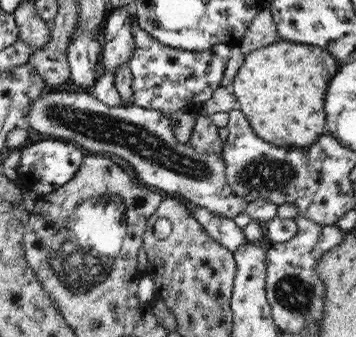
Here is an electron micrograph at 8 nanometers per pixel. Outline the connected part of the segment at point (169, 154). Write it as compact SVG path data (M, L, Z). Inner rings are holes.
M47 90L38 99L33 100L31 108L19 121L20 124L17 127L32 127L32 129L42 133L44 136L70 141L78 145L82 150L87 149L93 154L108 155L112 153L116 157L122 157L124 161L132 165L132 169L137 173L136 179L139 179L142 184L163 194L179 194L197 206L208 209L213 214L233 220L237 215L244 213L249 203L242 197L236 197L230 191L229 183L225 177L225 163L222 153L201 152L190 143L180 143L176 139L172 122L162 112L153 109L146 109L136 105L120 105L116 107L104 105L89 92L81 91L76 93Z

